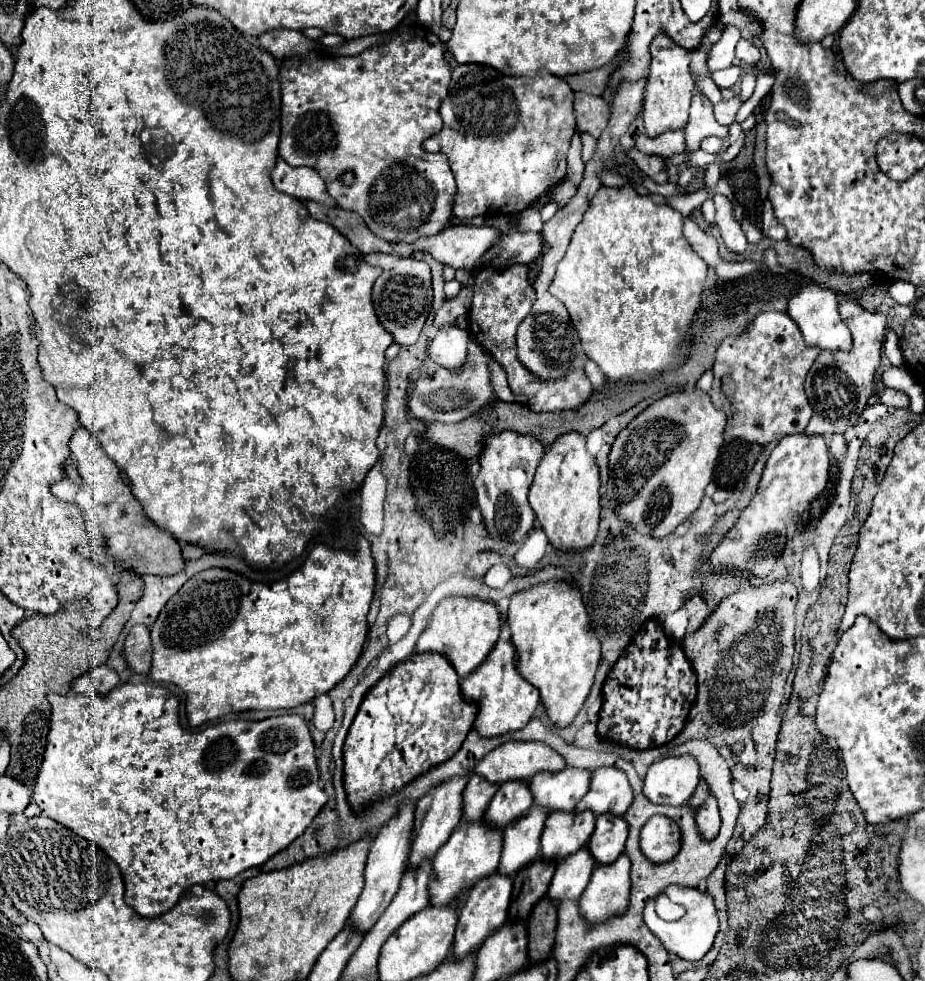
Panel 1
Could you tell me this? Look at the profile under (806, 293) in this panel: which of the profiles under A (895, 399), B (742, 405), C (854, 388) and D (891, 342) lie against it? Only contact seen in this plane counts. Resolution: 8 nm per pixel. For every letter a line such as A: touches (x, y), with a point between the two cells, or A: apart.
A: apart
B: touches (801, 332)
C: touches (846, 326)
D: apart

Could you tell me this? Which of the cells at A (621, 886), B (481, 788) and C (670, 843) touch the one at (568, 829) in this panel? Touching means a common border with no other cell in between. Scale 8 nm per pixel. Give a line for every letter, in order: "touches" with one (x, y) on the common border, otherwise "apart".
A: apart
B: apart
C: apart

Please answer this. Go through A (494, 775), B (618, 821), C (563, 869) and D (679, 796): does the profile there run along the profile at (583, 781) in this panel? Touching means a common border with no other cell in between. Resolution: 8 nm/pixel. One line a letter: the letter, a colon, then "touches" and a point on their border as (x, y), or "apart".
A: touches (547, 771)
B: apart
C: apart
D: apart

